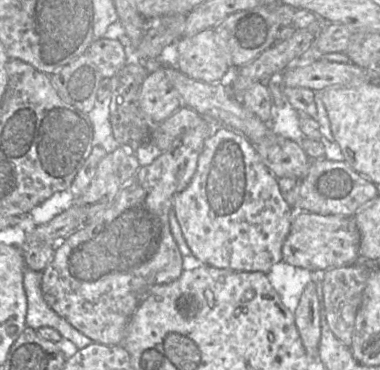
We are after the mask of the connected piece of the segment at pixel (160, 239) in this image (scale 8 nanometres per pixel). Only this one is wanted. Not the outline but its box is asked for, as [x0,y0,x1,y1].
[41,119,223,344]

